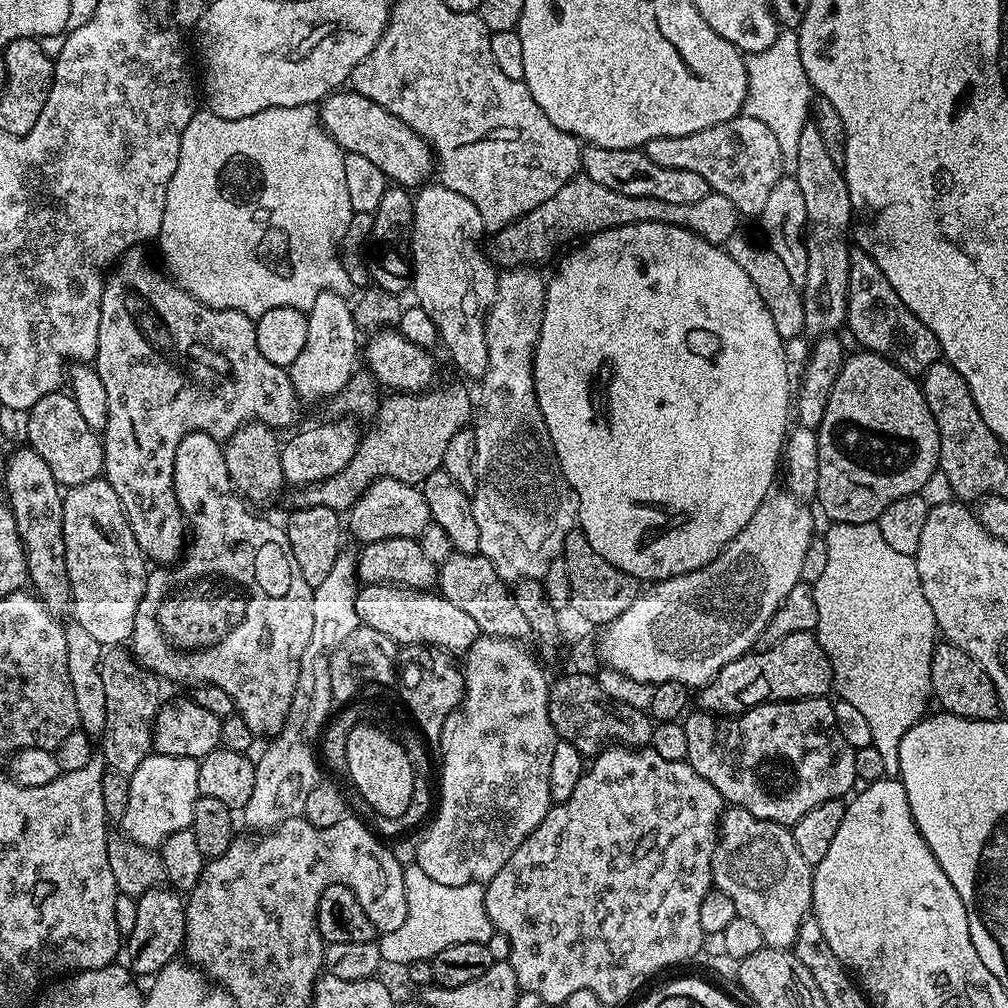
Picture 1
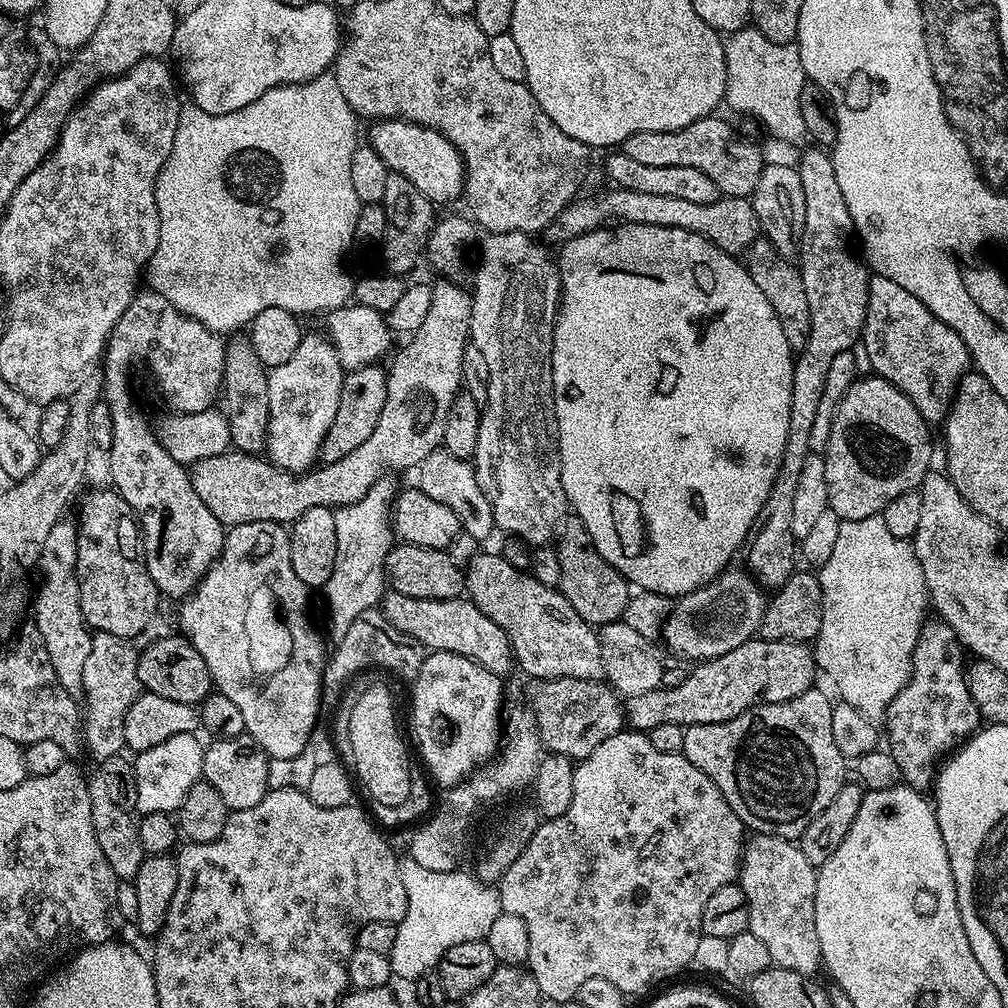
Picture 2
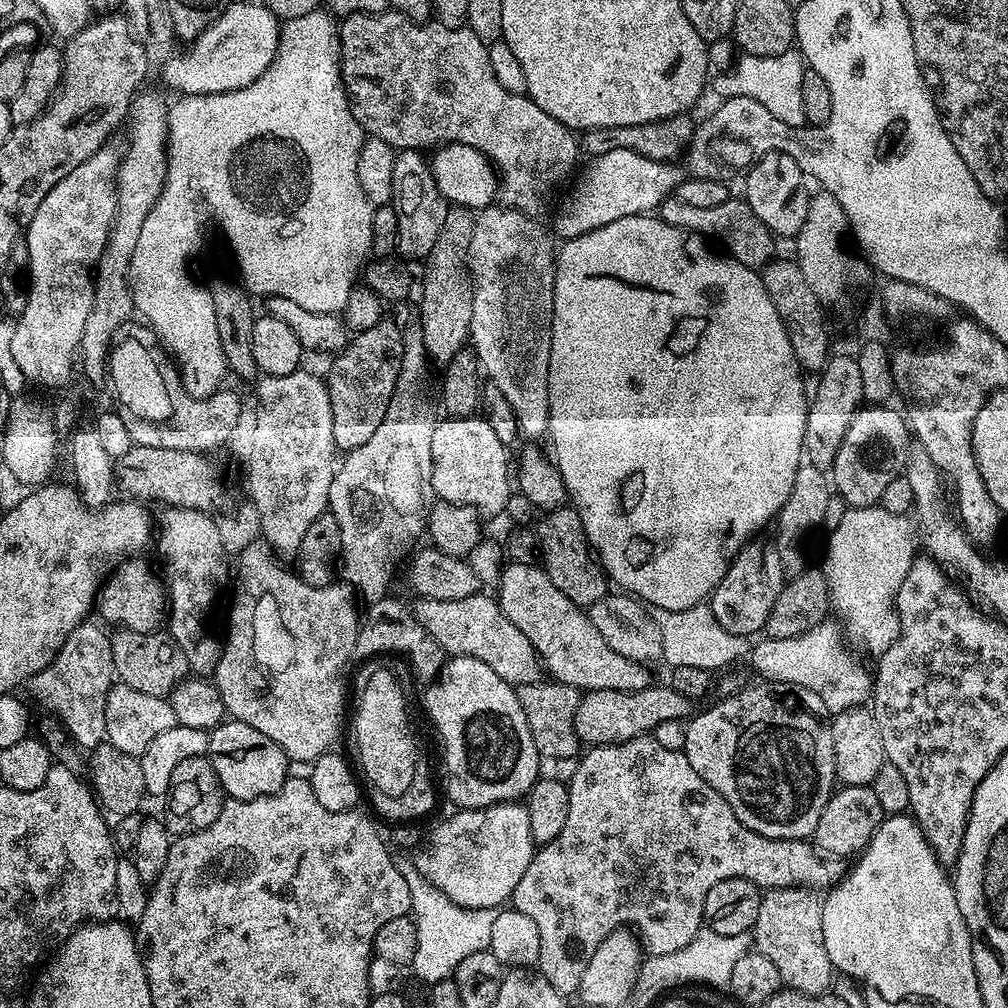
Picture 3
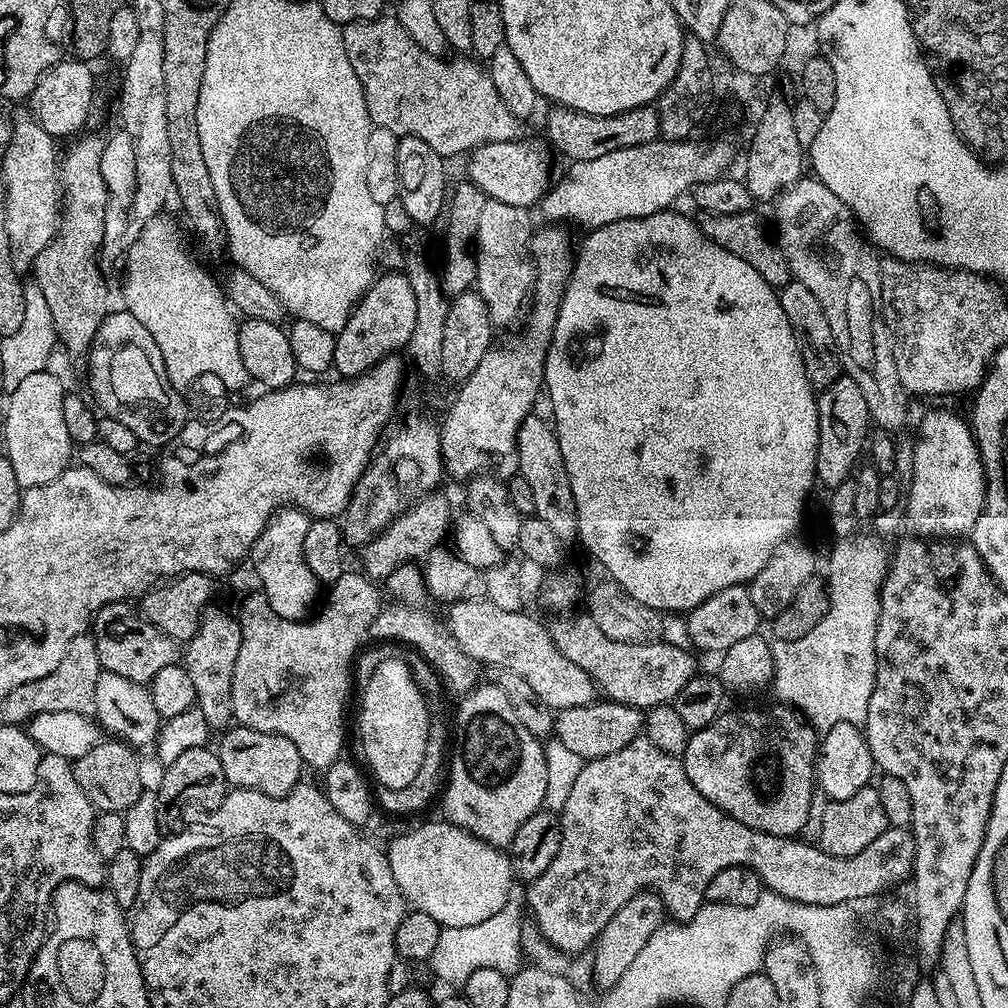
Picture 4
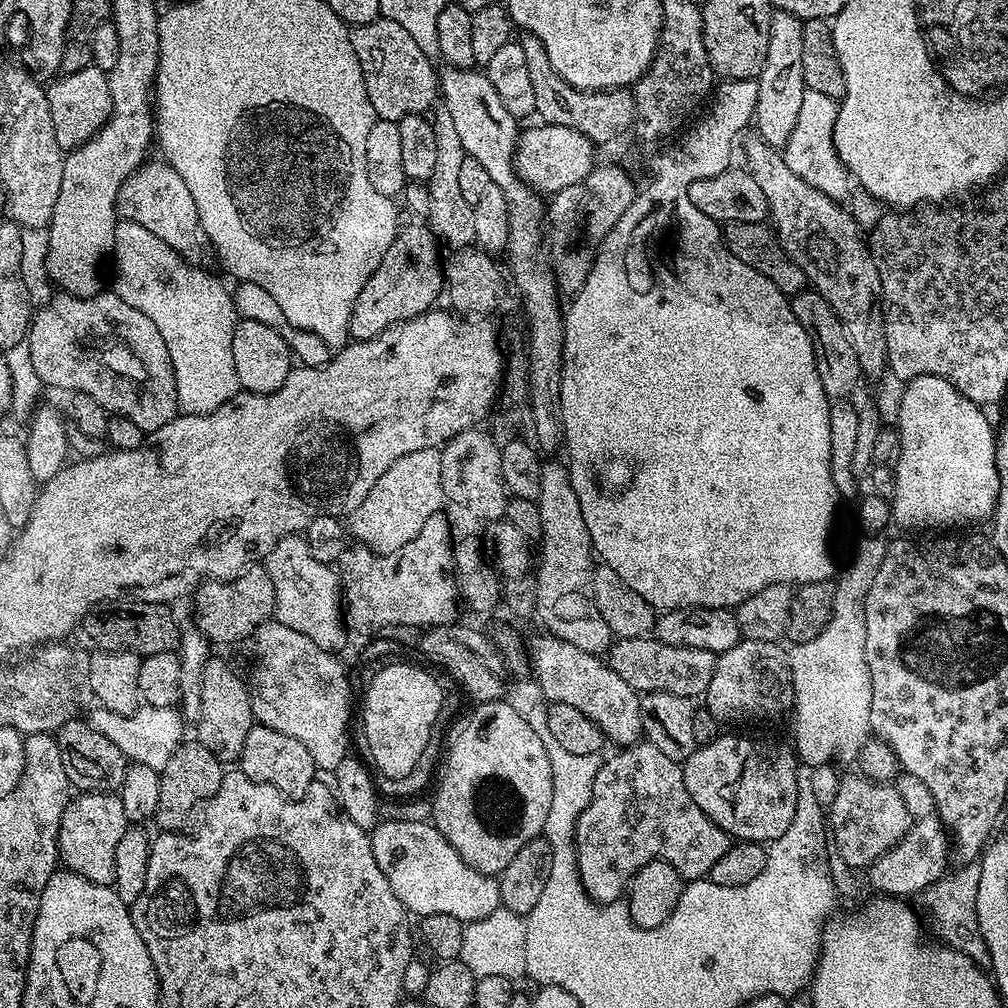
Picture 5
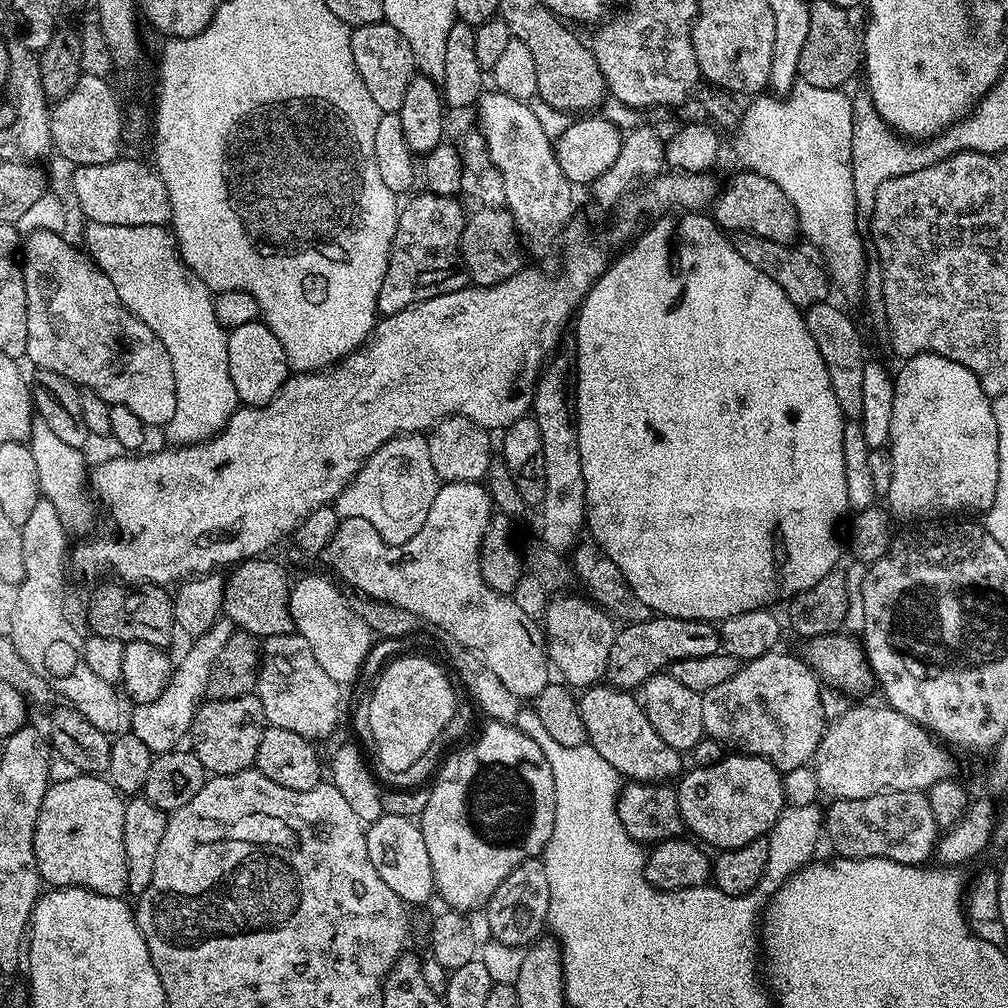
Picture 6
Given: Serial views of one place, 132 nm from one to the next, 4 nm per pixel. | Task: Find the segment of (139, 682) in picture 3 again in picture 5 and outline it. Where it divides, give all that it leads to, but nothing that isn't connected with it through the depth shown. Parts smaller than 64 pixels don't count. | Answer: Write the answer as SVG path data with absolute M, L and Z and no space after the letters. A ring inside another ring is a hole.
M109 600L96 604L82 621L83 631L88 631L90 639L96 643L97 649L105 652L135 652L143 658L150 654L166 654L176 652L180 647L181 625L176 625L172 617L173 609L166 604L151 604L150 602L138 602L137 600Z

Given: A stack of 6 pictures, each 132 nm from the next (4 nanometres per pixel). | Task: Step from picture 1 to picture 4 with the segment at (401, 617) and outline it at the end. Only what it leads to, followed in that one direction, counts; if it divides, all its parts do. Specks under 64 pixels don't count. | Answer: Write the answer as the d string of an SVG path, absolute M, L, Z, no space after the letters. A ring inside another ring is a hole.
M487 598L458 600L449 608L452 609L446 615L446 623L452 637L477 664L514 670L514 674L524 679L534 694L538 694L538 698L553 710L596 703L598 689L590 674L586 674L582 666L570 662L570 658L554 646L547 627L543 623L540 625L532 614L502 610Z

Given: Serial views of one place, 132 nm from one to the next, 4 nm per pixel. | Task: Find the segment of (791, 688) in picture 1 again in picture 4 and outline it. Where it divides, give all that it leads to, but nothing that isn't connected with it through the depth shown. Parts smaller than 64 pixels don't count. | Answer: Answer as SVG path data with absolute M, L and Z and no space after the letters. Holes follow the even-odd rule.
M607 698L597 699L596 703L586 706L559 709L554 716L555 739L561 740L572 753L586 762L606 758L622 750L622 746L630 746L630 742L634 742L645 728L646 716L641 709Z

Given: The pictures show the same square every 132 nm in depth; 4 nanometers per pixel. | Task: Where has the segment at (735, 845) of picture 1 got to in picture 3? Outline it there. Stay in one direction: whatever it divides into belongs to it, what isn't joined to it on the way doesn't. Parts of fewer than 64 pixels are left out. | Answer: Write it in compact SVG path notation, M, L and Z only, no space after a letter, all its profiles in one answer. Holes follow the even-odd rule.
M807 888L767 889L760 898L754 929L755 951L766 954L766 958L778 966L781 985L811 996L825 995L834 977L823 942L821 901L815 891Z

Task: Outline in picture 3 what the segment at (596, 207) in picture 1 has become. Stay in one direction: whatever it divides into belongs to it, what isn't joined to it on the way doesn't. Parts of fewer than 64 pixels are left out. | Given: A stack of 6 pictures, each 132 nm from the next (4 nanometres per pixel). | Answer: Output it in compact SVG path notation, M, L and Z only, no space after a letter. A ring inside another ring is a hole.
M670 194L661 202L658 209L661 220L665 220L670 226L678 226L682 230L697 232L699 236L715 242L733 260L742 262L742 266L762 270L773 259L772 243L774 237L770 229L750 210L748 201L743 198L729 198L722 202L722 206L689 206L682 202L675 194Z

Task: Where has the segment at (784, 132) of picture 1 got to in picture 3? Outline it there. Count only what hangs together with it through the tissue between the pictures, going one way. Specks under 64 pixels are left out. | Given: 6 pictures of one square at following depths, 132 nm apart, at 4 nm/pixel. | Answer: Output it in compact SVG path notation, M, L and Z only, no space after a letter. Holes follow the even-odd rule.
M797 51L780 55L739 55L730 71L715 75L712 87L720 98L732 96L753 98L763 104L773 116L794 127L805 125L806 118L802 111L801 84L802 74L806 70L803 59Z

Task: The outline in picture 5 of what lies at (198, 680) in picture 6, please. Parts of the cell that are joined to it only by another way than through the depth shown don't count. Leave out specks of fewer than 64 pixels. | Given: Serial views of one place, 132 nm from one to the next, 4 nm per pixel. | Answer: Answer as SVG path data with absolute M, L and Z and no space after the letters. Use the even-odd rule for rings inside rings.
M99 706L93 709L92 717L90 717L92 728L98 730L98 734L106 734L106 738L110 738L110 742L114 742L114 746L118 746L118 750L122 750L122 754L134 764L150 766L157 770L162 769L166 766L166 762L170 762L173 754L180 749L185 739L186 721L176 708L141 706L128 716L114 714Z

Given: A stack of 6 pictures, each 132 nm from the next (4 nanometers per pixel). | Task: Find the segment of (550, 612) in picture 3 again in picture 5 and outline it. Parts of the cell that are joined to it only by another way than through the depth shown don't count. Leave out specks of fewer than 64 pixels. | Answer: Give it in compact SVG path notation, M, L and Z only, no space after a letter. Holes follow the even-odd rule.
M648 636L617 639L606 653L606 663L636 692L665 692L689 698L700 698L714 678L717 653L674 646Z

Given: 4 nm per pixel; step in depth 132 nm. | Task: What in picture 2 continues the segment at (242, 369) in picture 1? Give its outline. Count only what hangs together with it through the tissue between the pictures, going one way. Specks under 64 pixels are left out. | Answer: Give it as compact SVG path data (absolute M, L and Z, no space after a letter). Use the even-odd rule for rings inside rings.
M140 290L130 302L130 306L126 306L126 314L118 318L102 353L102 400L110 406L110 414L114 418L114 442L110 442L106 450L108 472L112 475L110 484L130 506L132 515L140 526L142 559L150 578L156 583L157 593L164 595L165 592L168 596L176 596L175 598L189 596L200 585L200 579L211 570L213 562L224 550L226 528L218 522L218 518L214 518L214 514L210 514L202 498L190 494L190 476L185 465L174 462L174 458L166 454L163 446L154 442L153 425L152 428L148 425L147 418L136 409L136 404L132 401L132 392L128 389L128 371L135 360L145 360L173 413L207 412L215 405L212 404L215 400L217 403L224 386L225 351L225 341L202 322L182 315L171 302L162 298L162 294Z

